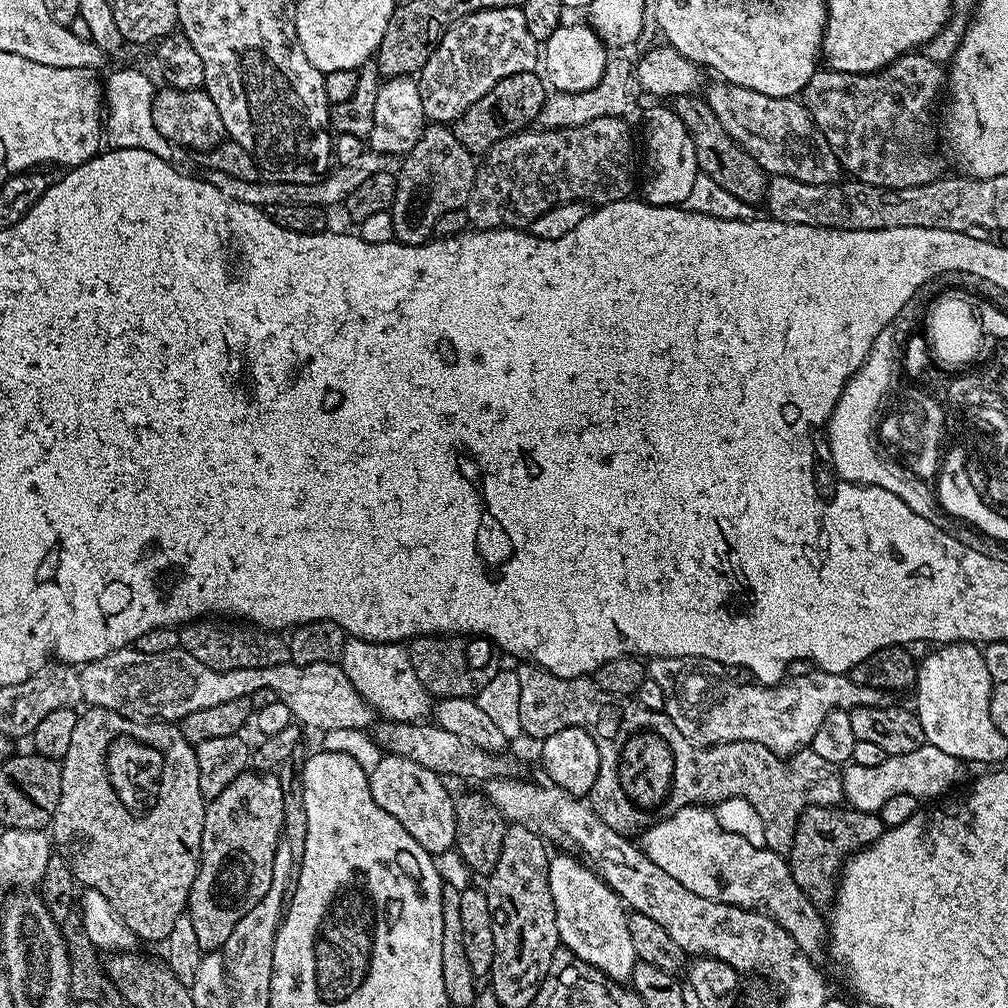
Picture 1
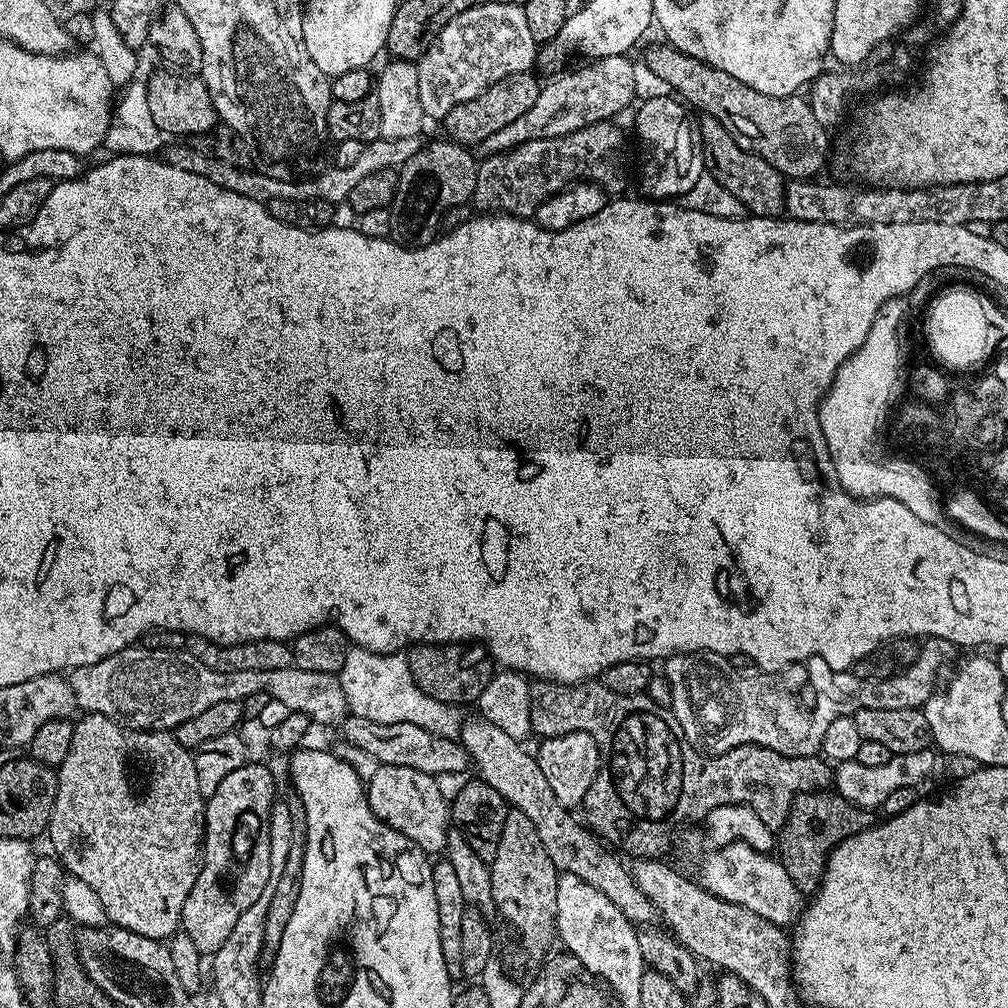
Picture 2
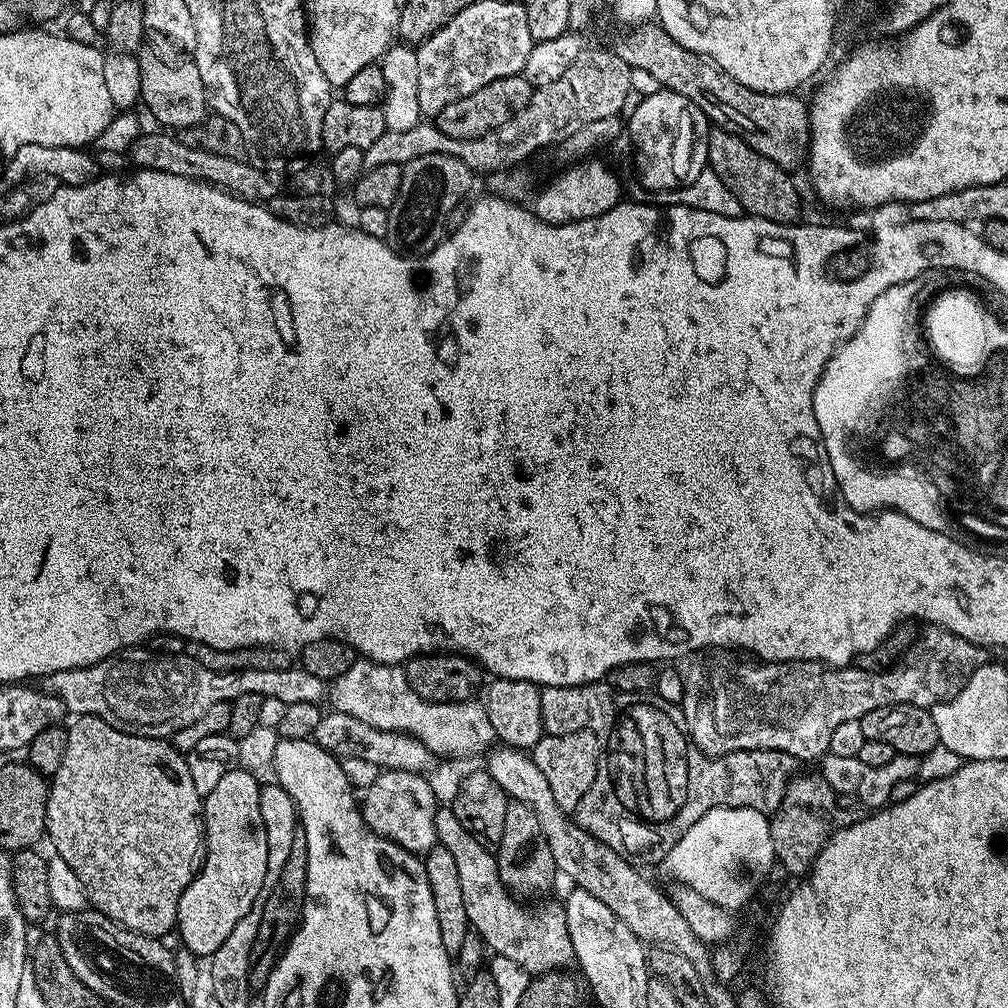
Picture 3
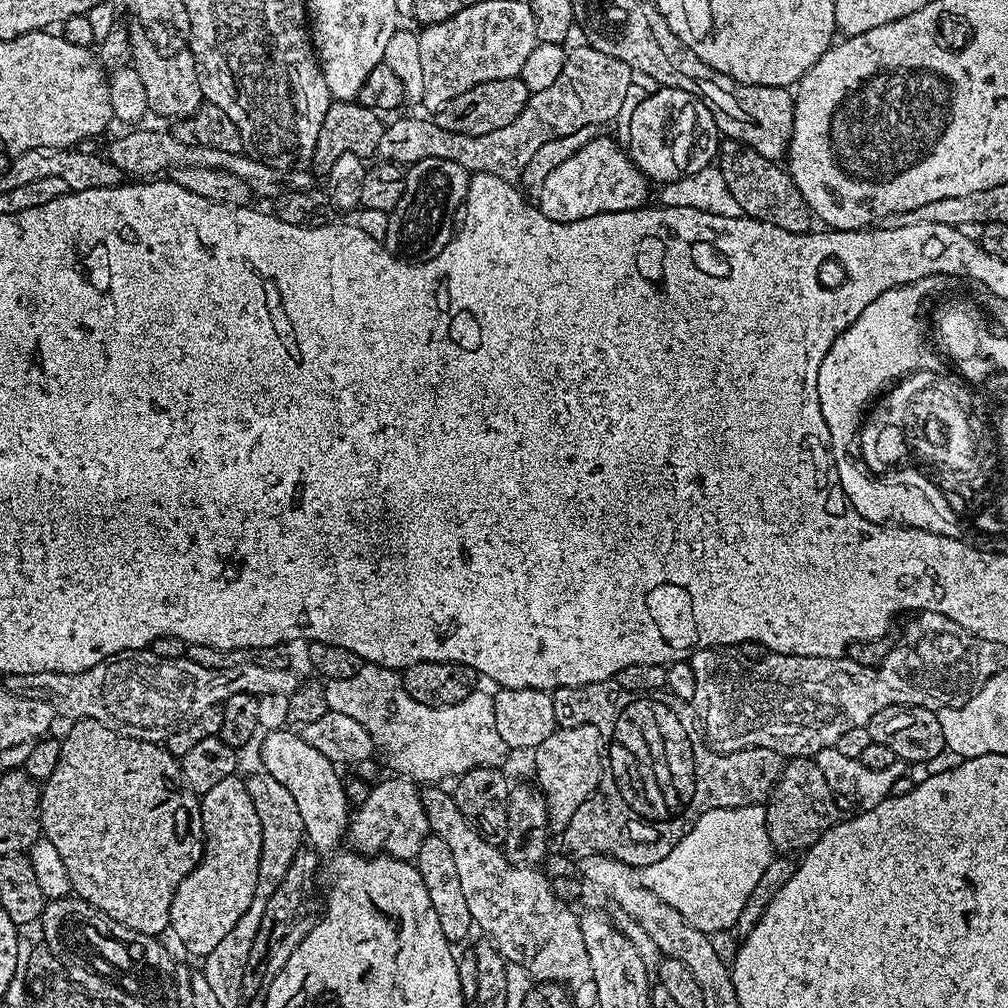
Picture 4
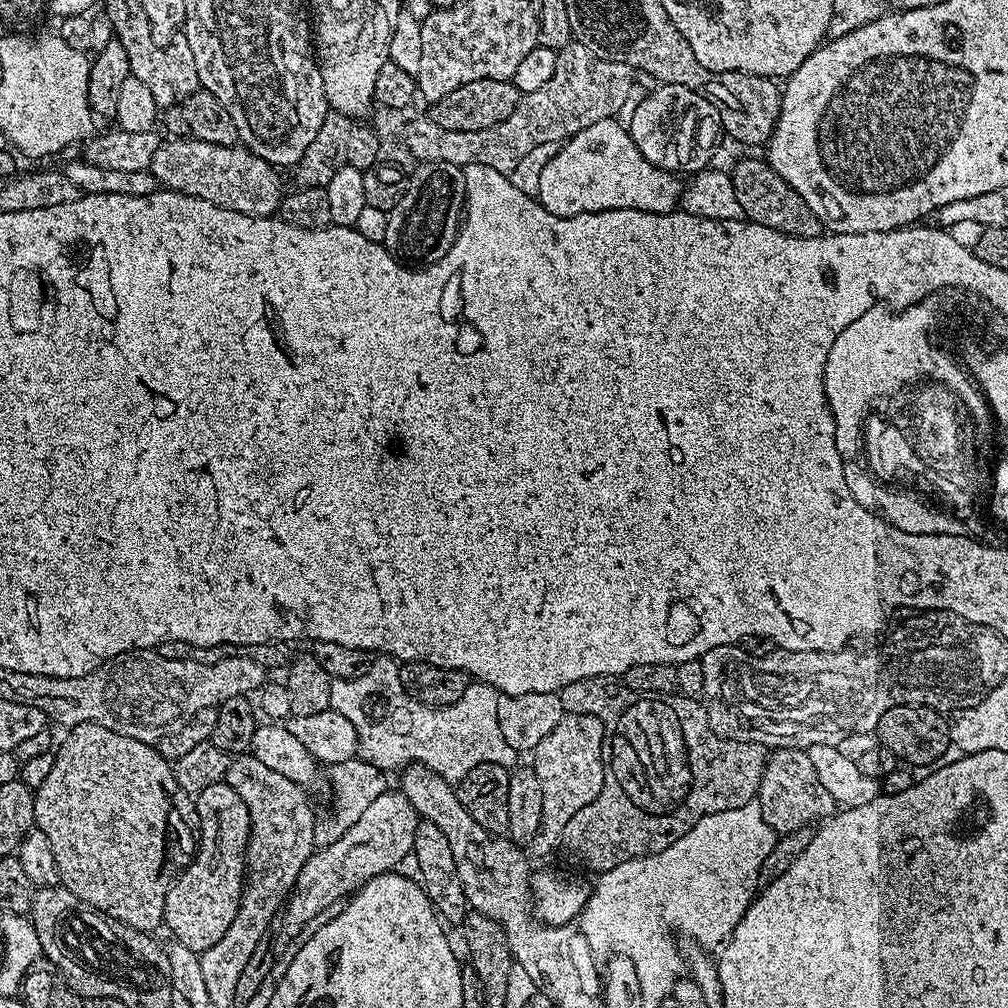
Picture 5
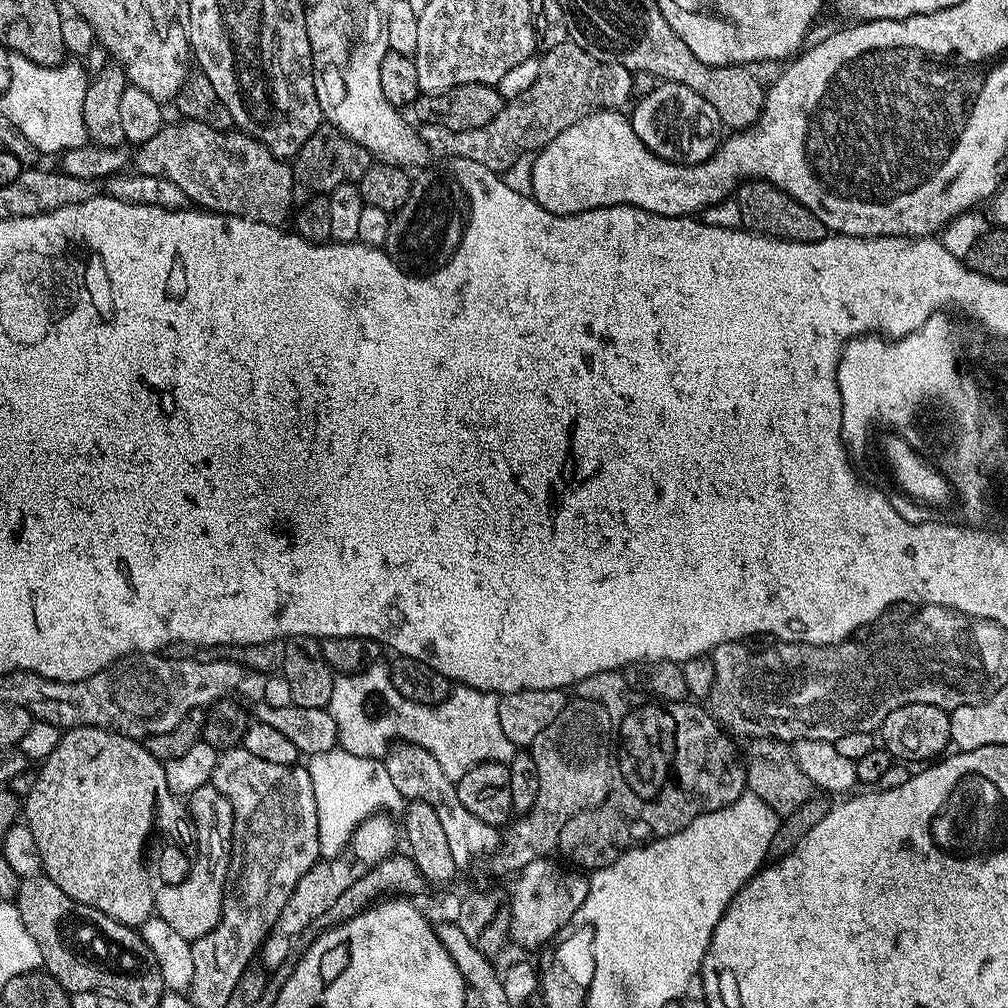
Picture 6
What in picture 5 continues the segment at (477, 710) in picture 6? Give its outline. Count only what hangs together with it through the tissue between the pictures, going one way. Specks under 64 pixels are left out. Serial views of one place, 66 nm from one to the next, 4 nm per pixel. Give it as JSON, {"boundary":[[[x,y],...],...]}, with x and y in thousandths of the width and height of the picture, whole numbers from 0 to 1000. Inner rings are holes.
{"boundary":[[[380,649],[366,658],[363,669],[346,675],[330,675],[327,685],[328,705],[339,708],[355,728],[356,753],[378,764],[422,758],[445,776],[454,776],[475,758],[496,759],[506,764],[515,757],[516,748],[504,739],[494,721],[494,690],[485,679],[468,677],[458,692],[450,696],[452,706],[442,706],[439,702],[421,706],[423,699],[413,702],[416,696],[407,692],[399,681],[397,659]]]}

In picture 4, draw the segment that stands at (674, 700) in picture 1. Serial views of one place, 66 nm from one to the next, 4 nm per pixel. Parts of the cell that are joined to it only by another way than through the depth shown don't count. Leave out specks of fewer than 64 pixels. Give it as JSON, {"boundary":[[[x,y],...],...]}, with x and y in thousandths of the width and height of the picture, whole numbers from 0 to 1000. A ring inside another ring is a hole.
{"boundary":[[[914,607],[906,610],[902,619],[896,622],[893,635],[886,643],[877,648],[876,654],[868,661],[862,661],[852,654],[841,655],[842,653],[830,653],[820,655],[819,653],[808,653],[807,651],[772,651],[769,649],[758,649],[755,655],[750,655],[747,659],[734,659],[734,651],[729,642],[715,641],[713,643],[693,643],[685,652],[685,658],[688,667],[688,692],[686,697],[696,715],[696,729],[703,742],[707,746],[731,746],[737,742],[763,742],[774,747],[778,752],[806,752],[816,742],[824,742],[839,724],[844,722],[860,722],[863,712],[871,708],[871,704],[879,704],[879,700],[888,698],[902,698],[908,702],[923,702],[932,704],[934,702],[949,702],[951,698],[956,698],[966,688],[975,681],[977,675],[984,672],[986,660],[976,652],[977,640],[972,632],[963,631],[950,617],[946,617],[941,611],[937,611],[933,607]]]}

